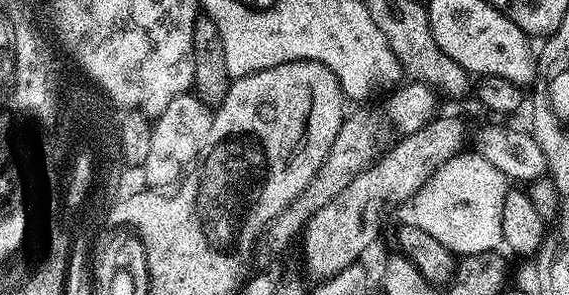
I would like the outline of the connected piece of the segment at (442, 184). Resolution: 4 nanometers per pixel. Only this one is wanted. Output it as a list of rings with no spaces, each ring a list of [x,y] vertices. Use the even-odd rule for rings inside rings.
[[[464,152],[453,160],[441,164],[431,179],[415,193],[413,221],[423,226],[429,236],[450,246],[456,256],[480,254],[490,250],[498,251],[503,246],[501,232],[501,204],[509,189],[509,179],[489,160],[477,152]]]

